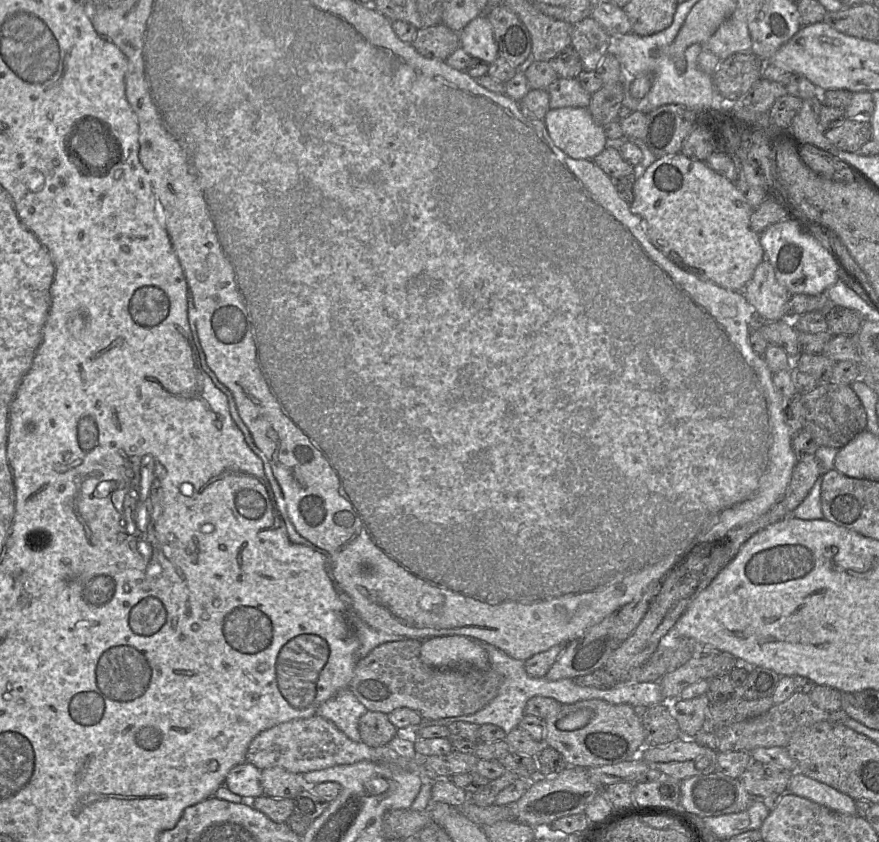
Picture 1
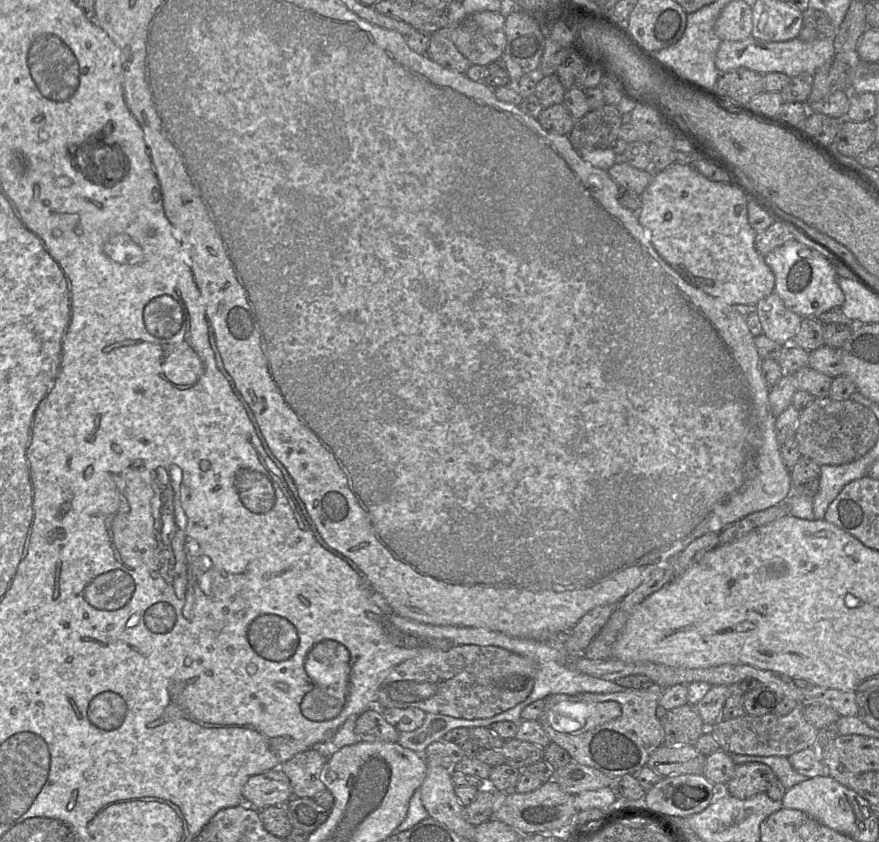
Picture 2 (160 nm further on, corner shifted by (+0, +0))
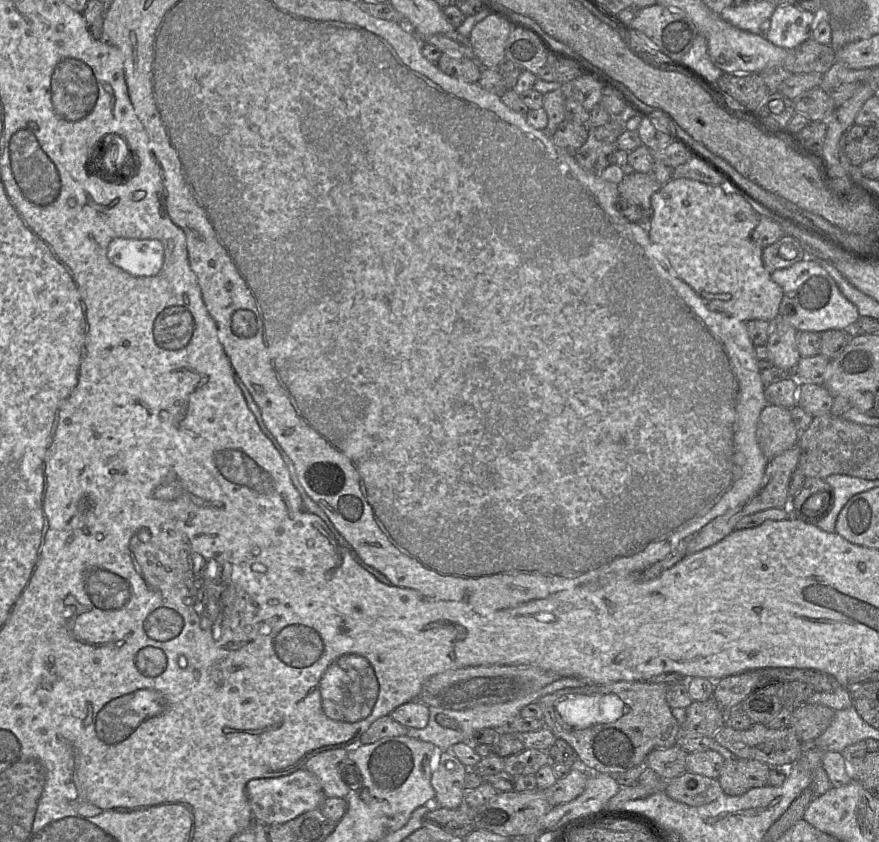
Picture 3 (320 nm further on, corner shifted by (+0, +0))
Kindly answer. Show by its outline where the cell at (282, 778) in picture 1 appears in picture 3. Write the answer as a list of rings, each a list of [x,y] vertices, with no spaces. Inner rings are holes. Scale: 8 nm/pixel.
[[[337,749],[321,752],[311,757],[303,767],[319,779],[327,798],[345,799],[350,789],[356,788],[360,782],[358,771],[355,775],[354,765],[349,763],[349,750]]]

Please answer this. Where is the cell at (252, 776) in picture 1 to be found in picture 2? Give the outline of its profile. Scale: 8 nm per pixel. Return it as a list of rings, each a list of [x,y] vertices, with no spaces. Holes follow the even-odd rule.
[[[274,769],[251,776],[242,791],[243,800],[239,805],[246,805],[258,811],[268,806],[285,806],[292,798],[292,788],[288,777]]]

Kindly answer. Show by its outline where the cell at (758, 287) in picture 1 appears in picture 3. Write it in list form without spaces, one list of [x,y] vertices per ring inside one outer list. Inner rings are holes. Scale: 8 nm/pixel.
[[[780,315],[770,321],[770,334],[766,347],[773,366],[793,371],[801,358],[797,347],[798,331]]]

